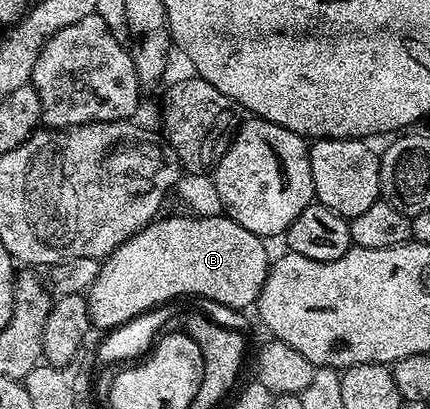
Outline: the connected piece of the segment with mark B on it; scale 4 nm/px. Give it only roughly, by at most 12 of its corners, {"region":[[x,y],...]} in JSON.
{"region":[[225,216],[149,222],[99,265],[90,321],[181,294],[245,311],[272,265]]}

